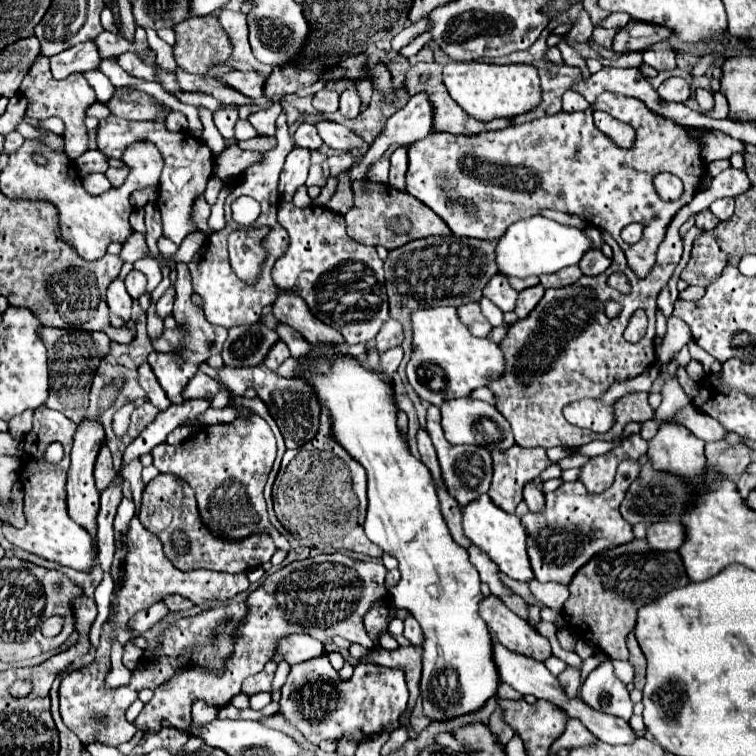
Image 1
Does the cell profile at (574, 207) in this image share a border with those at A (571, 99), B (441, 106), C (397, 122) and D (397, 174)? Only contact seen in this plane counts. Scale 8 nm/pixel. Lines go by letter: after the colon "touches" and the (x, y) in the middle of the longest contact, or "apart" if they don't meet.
A: touches (577, 110)
B: touches (470, 134)
C: touches (421, 138)
D: touches (406, 169)

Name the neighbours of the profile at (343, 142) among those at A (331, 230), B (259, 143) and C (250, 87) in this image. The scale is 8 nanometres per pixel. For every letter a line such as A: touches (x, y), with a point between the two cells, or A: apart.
A: apart
B: apart
C: apart

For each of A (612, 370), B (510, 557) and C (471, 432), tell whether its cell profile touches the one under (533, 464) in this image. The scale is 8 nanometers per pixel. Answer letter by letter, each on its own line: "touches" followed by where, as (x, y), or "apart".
A: touches (530, 447)
B: touches (497, 506)
C: touches (502, 449)

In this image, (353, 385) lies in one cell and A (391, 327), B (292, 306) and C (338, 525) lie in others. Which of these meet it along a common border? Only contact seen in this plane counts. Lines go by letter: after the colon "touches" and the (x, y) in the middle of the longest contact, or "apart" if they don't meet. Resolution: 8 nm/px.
A: touches (390, 347)
B: touches (327, 342)
C: touches (349, 455)

